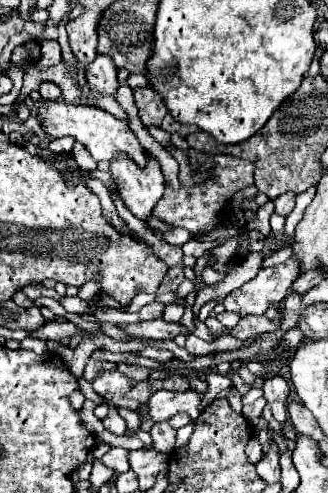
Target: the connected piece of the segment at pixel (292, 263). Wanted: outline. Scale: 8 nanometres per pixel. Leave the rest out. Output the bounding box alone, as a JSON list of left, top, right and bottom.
[223,257,299,319]

